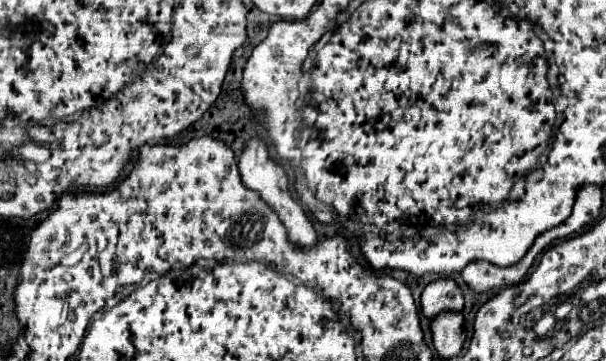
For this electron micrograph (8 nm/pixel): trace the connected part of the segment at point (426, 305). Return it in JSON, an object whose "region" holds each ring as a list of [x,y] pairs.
{"region":[[[438,279],[422,291],[422,315],[432,321],[442,311],[458,313],[464,307],[460,287],[452,279]]]}

